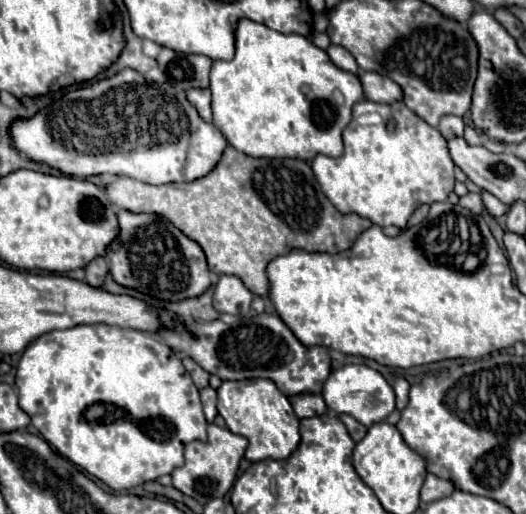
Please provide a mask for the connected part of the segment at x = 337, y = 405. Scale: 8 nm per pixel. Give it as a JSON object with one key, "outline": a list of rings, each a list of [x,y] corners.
{"outline":[[[367,365],[339,367],[329,375],[327,383],[323,385],[323,399],[325,399],[327,407],[335,413],[353,415],[365,427],[371,427],[373,423],[385,421],[389,417],[389,413],[395,409],[393,395],[395,395],[395,391],[385,381],[385,377]]]}

